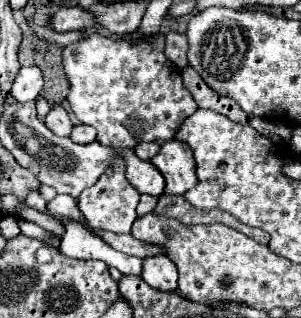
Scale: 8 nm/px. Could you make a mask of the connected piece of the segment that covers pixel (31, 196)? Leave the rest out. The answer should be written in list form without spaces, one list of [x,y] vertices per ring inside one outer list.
[[[28,191],[28,199],[26,199],[26,205],[30,205],[30,207],[34,207],[36,211],[40,211],[40,213],[44,213],[44,215],[48,215],[48,217],[54,217],[48,209],[46,209],[46,201],[36,193],[36,191]]]

